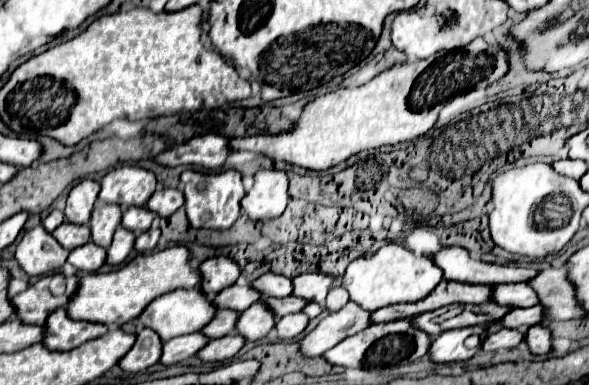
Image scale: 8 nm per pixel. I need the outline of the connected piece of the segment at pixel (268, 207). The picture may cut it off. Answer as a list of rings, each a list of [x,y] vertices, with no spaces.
[[[259,170],[253,188],[241,200],[243,212],[251,220],[271,220],[281,216],[289,202],[287,184],[289,180],[283,170]]]

